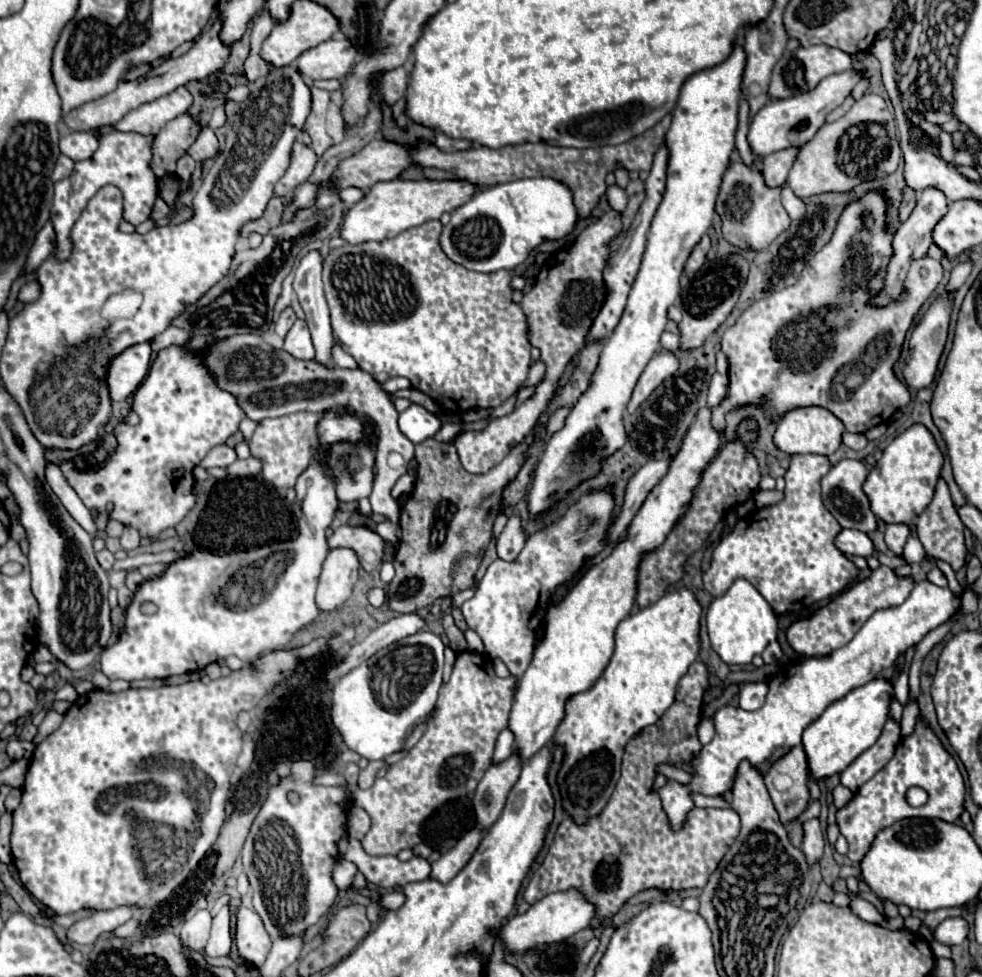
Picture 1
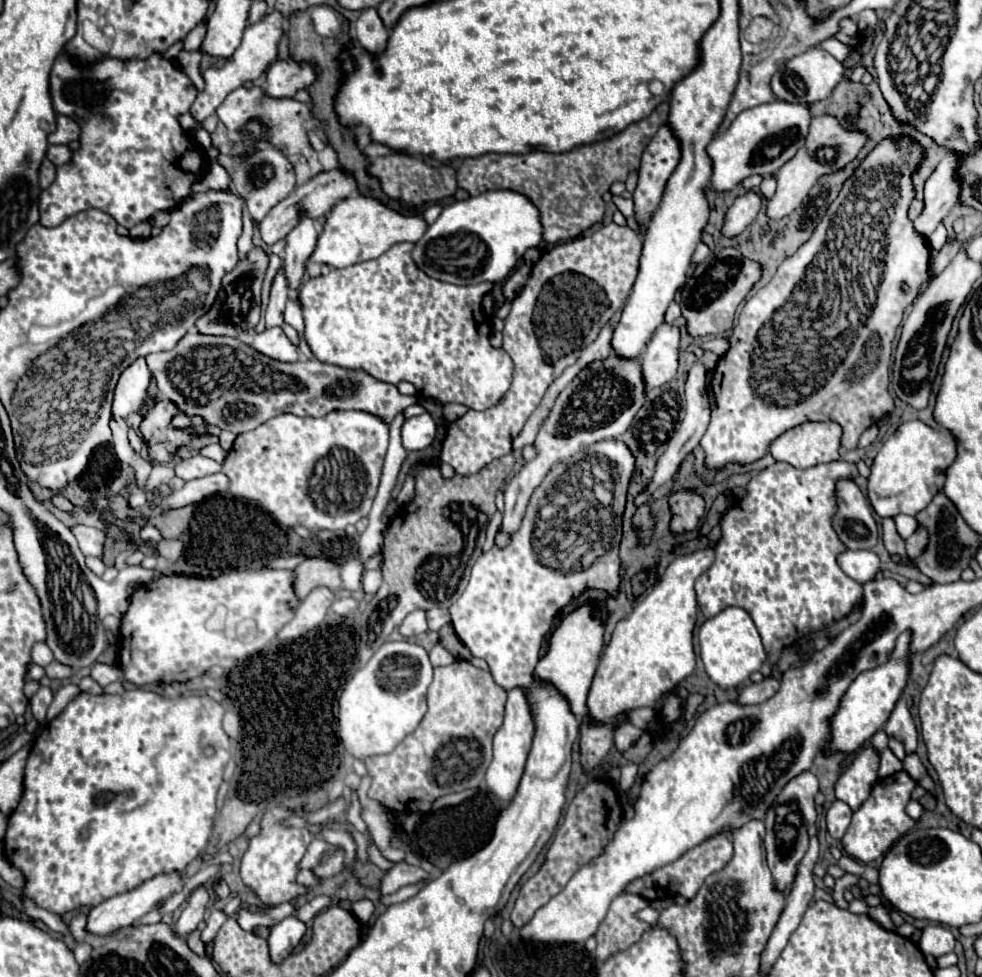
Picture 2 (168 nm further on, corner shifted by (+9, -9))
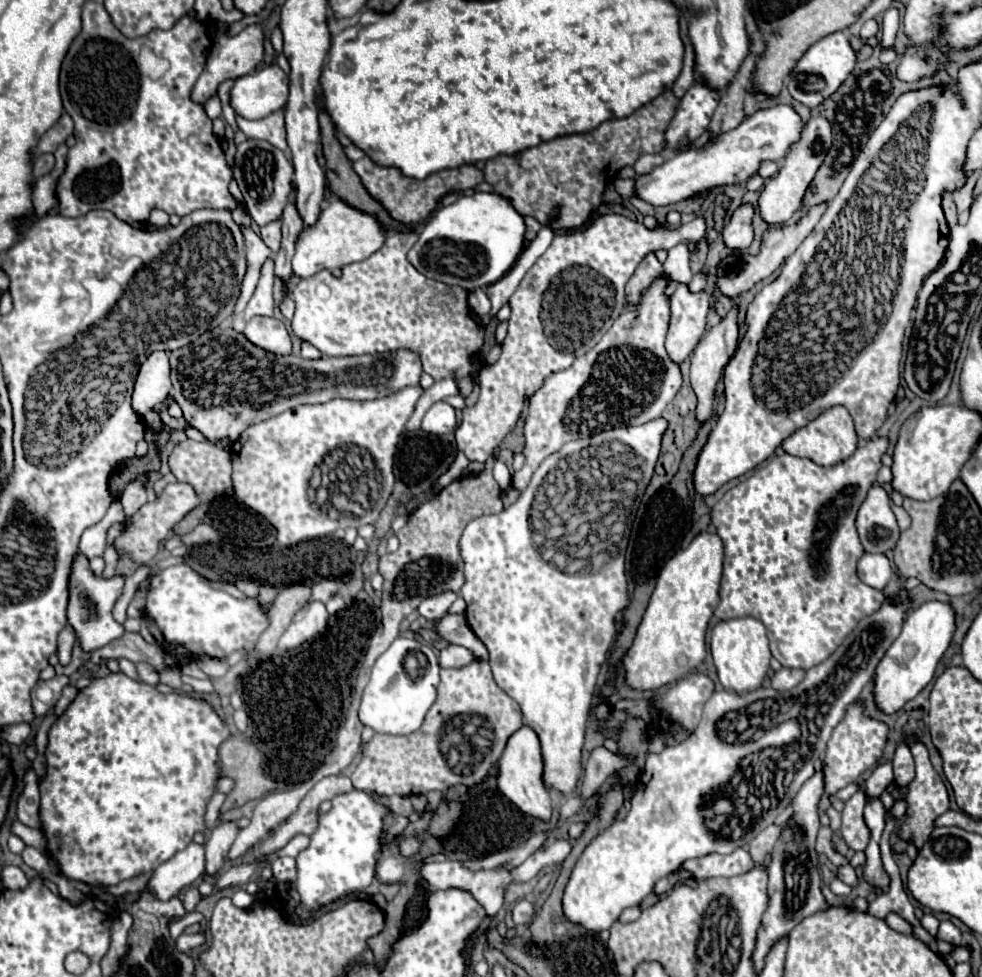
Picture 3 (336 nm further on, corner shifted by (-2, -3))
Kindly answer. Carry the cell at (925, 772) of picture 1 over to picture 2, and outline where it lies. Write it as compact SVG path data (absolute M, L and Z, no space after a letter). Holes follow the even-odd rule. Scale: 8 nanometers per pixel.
M899 771L893 777L877 781L871 797L863 803L863 807L857 813L853 813L851 825L845 837L841 839L843 851L861 863L869 863L883 857L883 853L887 853L887 849L915 825L915 821L905 813L905 805L909 803L915 785L917 783L905 771Z

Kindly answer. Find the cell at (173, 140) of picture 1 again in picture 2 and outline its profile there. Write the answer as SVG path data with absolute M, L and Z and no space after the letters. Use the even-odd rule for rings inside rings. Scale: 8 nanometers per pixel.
M273 11L271 15L265 15L257 23L249 23L245 27L241 45L235 49L235 53L231 57L225 57L225 59L215 59L215 65L209 67L203 73L205 87L203 87L203 91L197 93L197 97L195 97L193 105L191 105L191 115L195 119L199 119L199 121L205 121L223 103L223 99L227 97L229 91L237 89L239 85L245 85L249 81L259 79L265 73L265 69L277 59L277 47L279 47L281 35L283 35L281 13L277 13L277 11Z

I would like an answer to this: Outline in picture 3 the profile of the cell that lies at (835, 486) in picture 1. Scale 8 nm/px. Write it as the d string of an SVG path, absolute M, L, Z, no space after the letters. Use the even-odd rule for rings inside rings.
M874 483L858 509L856 529L866 553L886 553L894 549L900 531L890 509L888 493Z

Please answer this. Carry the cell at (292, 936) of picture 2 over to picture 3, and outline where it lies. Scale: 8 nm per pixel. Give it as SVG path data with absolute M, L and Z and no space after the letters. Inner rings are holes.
M354 789L352 793L338 795L332 799L334 807L326 815L320 815L320 827L310 835L310 847L296 857L298 879L296 889L300 903L296 914L307 919L312 910L322 905L320 901L334 901L354 891L364 891L374 879L376 853L380 851L382 817L386 807L374 803L364 791Z

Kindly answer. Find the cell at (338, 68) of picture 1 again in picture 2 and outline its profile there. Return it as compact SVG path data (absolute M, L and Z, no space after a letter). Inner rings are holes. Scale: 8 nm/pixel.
M279 59L267 69L265 95L271 99L293 97L297 89L305 89L315 81L315 69L311 65L295 65L291 59Z

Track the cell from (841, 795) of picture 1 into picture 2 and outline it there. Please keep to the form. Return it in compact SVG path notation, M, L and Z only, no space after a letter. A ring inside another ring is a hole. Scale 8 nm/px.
M835 801L827 811L827 829L833 839L841 839L851 823L851 809L843 801Z

